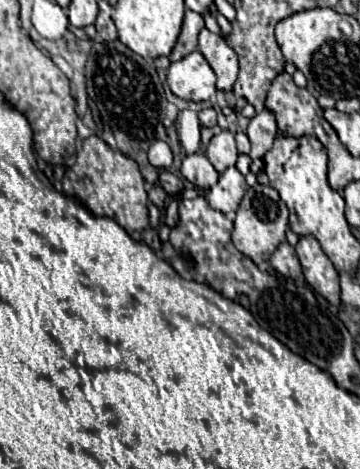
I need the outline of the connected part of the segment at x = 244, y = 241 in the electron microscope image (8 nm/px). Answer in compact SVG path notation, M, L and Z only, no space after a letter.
M256 183L254 187L250 187L246 191L246 195L244 195L244 199L236 211L232 243L242 255L250 257L256 265L260 265L262 261L270 259L270 255L274 253L274 249L282 241L286 241L286 229L288 229L288 207L286 207L286 203L280 199L276 189L272 189L270 185Z

